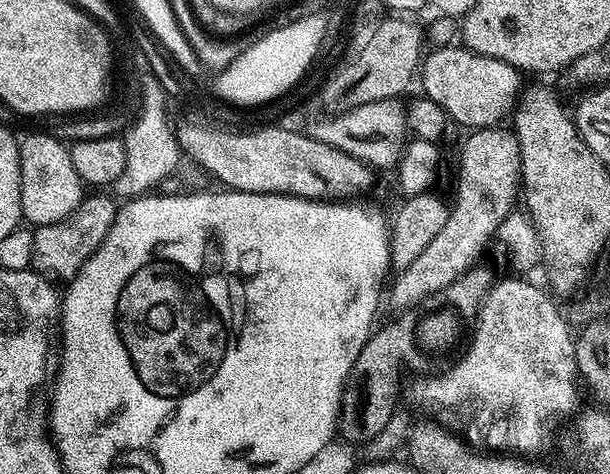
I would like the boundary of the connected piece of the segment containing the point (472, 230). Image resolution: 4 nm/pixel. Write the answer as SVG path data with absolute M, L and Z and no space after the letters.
M504 125L494 127L481 127L473 130L472 135L464 143L460 151L460 176L456 179L456 200L450 203L448 220L442 225L439 233L433 237L410 261L405 271L399 272L392 283L392 303L396 307L412 307L415 303L426 298L431 291L440 291L448 287L456 278L467 276L468 272L477 266L476 258L488 247L488 242L501 230L504 219L513 213L518 203L518 192L522 187L520 178L520 140L516 138L511 130L508 131Z

